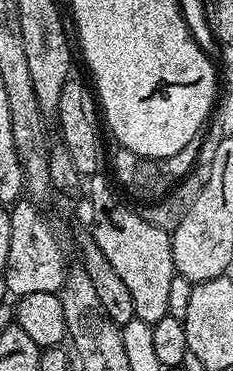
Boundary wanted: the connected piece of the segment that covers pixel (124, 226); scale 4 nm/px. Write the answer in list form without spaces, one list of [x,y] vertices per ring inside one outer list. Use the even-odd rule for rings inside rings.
[[[102,172],[89,175],[88,198],[90,194],[90,222],[92,233],[105,259],[112,264],[113,271],[124,280],[132,305],[134,317],[151,324],[168,317],[168,291],[176,276],[172,260],[171,231],[148,224],[137,209],[129,210],[116,195],[110,191]]]

